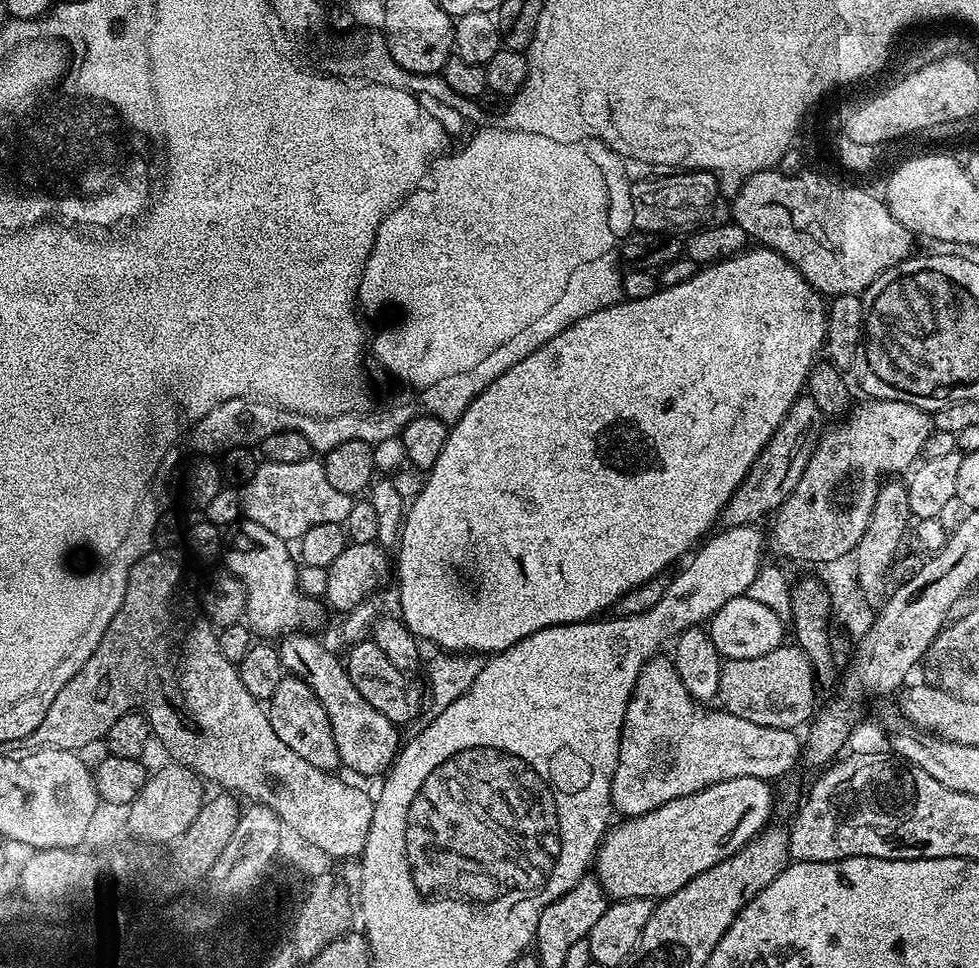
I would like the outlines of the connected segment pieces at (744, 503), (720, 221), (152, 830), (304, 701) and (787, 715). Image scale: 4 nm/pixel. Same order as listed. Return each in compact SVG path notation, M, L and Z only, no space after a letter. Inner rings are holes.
M801 394L786 414L782 426L776 431L758 461L759 467L761 469L764 467L764 472L757 471L747 483L734 493L731 502L724 508L722 520L725 525L734 528L743 524L755 525L760 522L756 520L762 519L767 512L769 514L775 513L786 502L791 492L798 486L804 468L808 464L810 444L808 446L807 432L808 427L812 424L812 419L817 416L818 411L814 398L808 394Z
M655 175L633 189L631 223L644 234L691 234L698 229L722 226L730 220L730 200L724 195L716 177Z
M168 762L157 773L149 775L146 786L132 800L136 804L132 812L134 828L148 840L163 840L166 845L179 841L201 809L206 794L202 787L203 781L196 772L182 764Z
M285 674L282 682L278 682L278 690L274 690L266 711L270 726L274 726L274 734L278 734L278 738L282 738L282 742L286 742L286 746L298 754L298 758L310 762L310 766L318 766L324 772L332 772L341 767L330 718L326 718L326 710L320 705L314 690L310 690L308 683L299 676Z
M788 642L770 650L770 654L762 654L758 658L727 661L720 674L718 696L721 701L724 699L723 707L727 711L733 712L738 718L746 718L746 722L754 722L758 726L796 730L799 729L799 724L807 725L813 719L814 709L817 707L816 692L818 693L818 685L812 671L812 661L803 648Z

